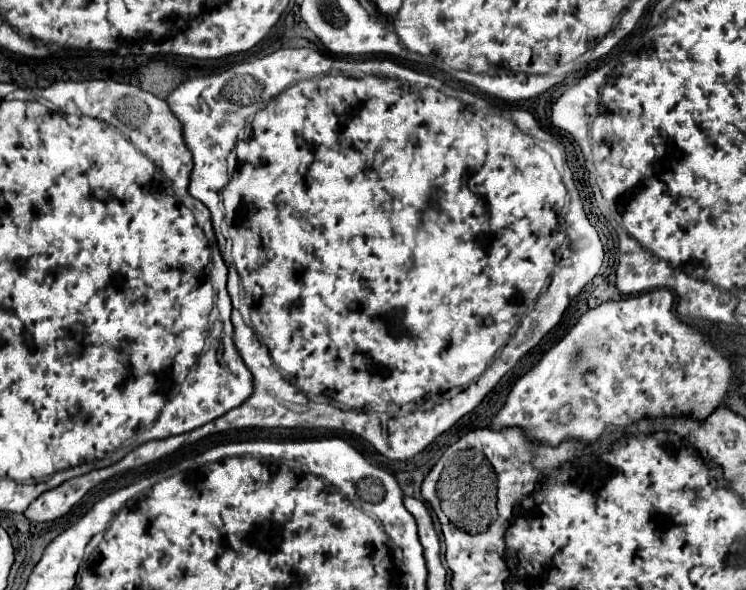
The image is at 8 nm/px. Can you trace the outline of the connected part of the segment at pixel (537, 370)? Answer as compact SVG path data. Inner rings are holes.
M651 290L633 298L611 300L585 312L567 336L515 382L505 406L497 412L491 426L521 426L533 440L553 446L561 444L565 438L593 442L603 436L607 426L623 430L641 420L641 416L693 414L695 418L705 418L723 404L729 380L729 362L697 330L679 322L673 310L673 294L669 290ZM563 410L569 412L567 420L561 420Z

